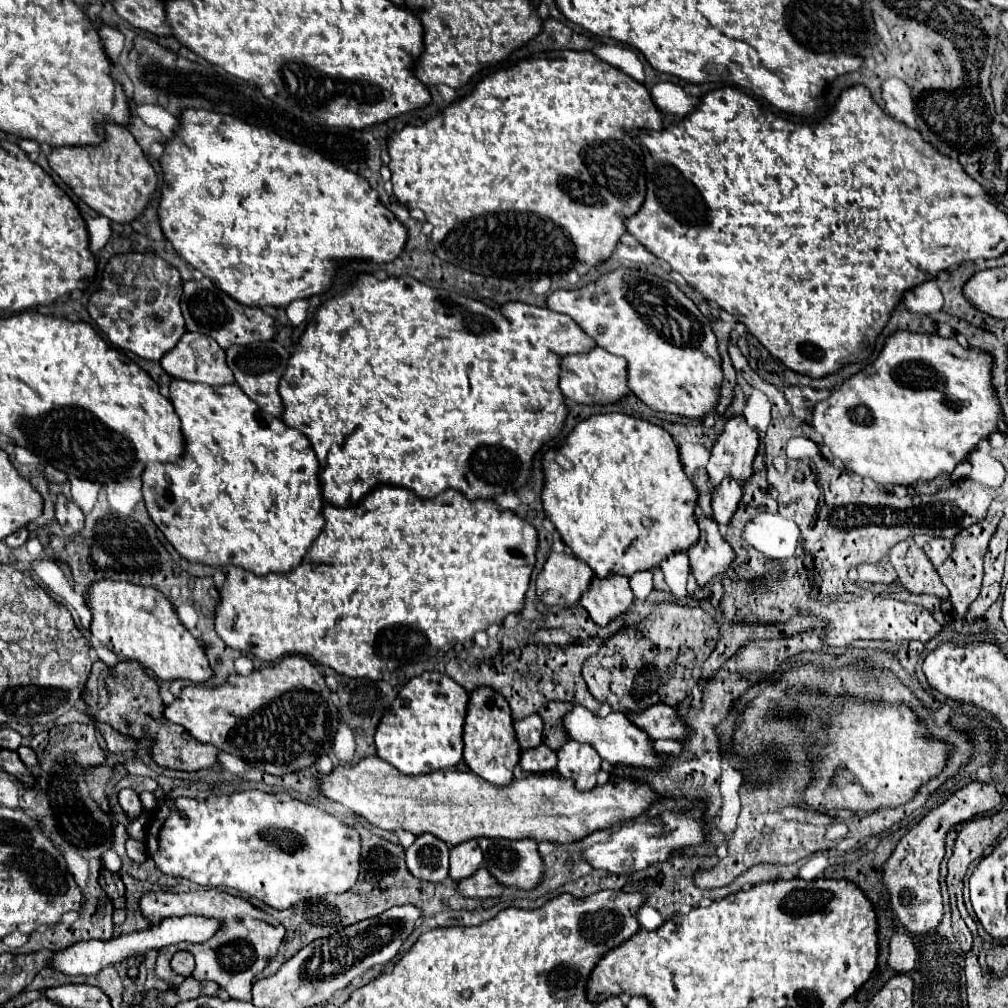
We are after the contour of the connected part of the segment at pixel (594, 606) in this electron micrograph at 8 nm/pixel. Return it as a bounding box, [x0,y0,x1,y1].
[581,576,635,626]

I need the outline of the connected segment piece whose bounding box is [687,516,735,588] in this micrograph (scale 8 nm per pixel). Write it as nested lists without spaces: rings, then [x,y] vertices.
[[[703,516],[699,520],[699,530],[701,530],[701,538],[697,542],[695,548],[691,548],[689,554],[689,564],[693,568],[693,576],[697,580],[697,584],[701,588],[705,588],[705,584],[719,574],[725,574],[733,560],[735,560],[735,552],[733,548],[721,538],[717,524]]]

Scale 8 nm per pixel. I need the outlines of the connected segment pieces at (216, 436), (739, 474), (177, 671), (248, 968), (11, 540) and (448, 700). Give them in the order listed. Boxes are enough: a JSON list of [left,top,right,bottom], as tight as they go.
[[143,380,325,576],[707,416,759,488],[89,580,215,684],[139,890,285,1002],[5,528,29,548],[377,672,467,776]]

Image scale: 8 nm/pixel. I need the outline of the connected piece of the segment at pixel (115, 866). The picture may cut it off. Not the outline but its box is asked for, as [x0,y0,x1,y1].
[103,848,121,872]

